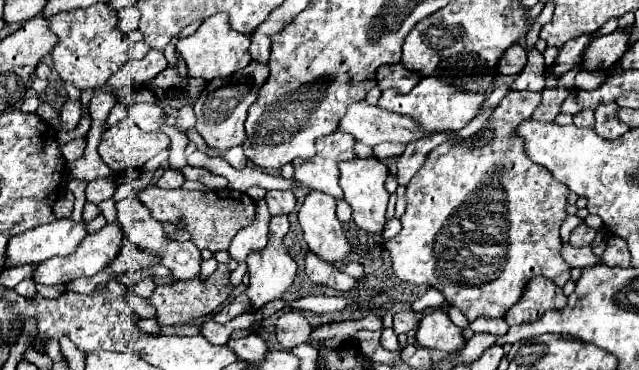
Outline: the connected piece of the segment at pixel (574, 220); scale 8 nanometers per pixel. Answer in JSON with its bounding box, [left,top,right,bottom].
[560,215,580,243]

